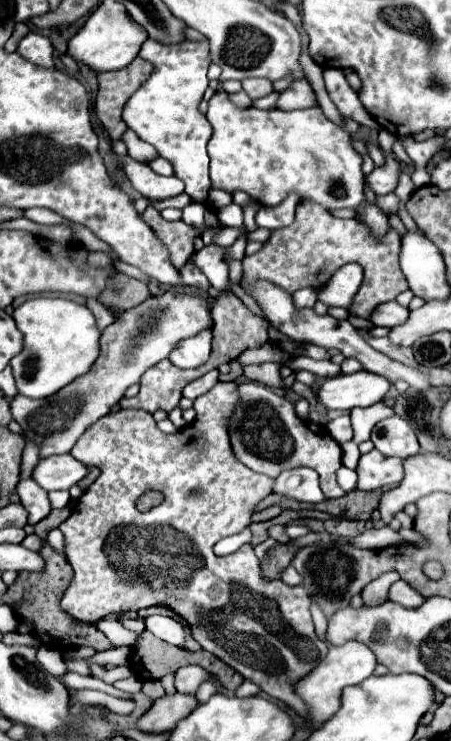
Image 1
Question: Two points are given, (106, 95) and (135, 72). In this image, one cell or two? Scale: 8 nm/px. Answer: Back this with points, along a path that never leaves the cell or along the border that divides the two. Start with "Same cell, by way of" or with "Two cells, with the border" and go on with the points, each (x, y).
Same cell, by way of (128, 88)

